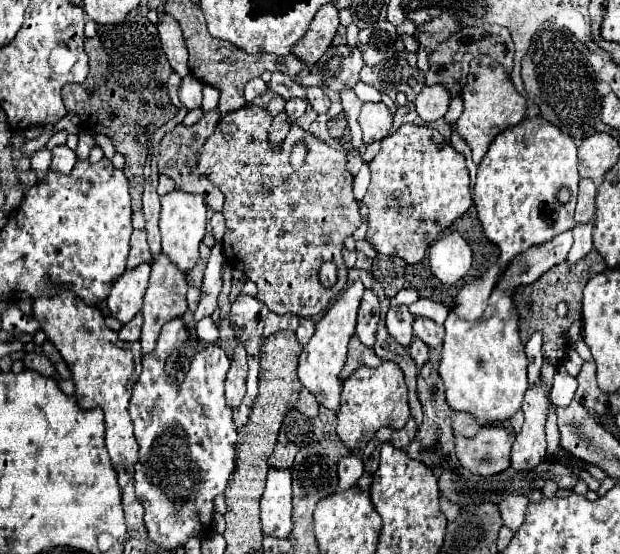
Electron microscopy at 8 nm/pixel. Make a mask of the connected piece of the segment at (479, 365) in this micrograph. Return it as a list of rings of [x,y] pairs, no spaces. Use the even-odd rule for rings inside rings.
[[[563,232],[547,244],[537,244],[517,254],[501,282],[495,286],[489,306],[475,322],[461,320],[455,312],[449,312],[445,320],[445,342],[439,362],[439,376],[445,386],[447,404],[455,412],[471,414],[481,426],[493,426],[495,422],[509,420],[523,402],[527,390],[527,358],[519,340],[519,318],[513,306],[513,290],[523,284],[533,284],[551,266],[565,262],[573,244],[573,232]]]

